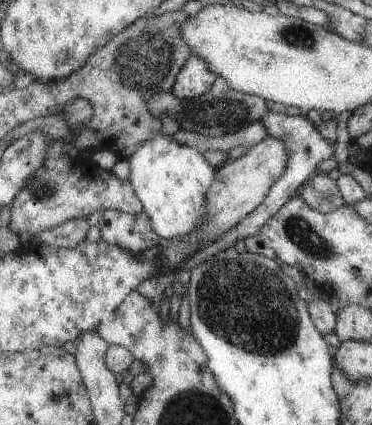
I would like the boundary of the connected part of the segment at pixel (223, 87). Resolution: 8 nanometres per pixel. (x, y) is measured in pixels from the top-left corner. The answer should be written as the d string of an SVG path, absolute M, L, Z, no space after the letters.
M217 76L216 80L210 85L200 97L184 99L180 102L172 92L156 93L147 104L148 110L154 112L156 118L166 115L174 118L182 130L189 133L198 133L205 137L221 137L226 133L233 133L241 129L250 122L258 121L268 113L264 99L254 95L246 95L234 91L225 78Z

